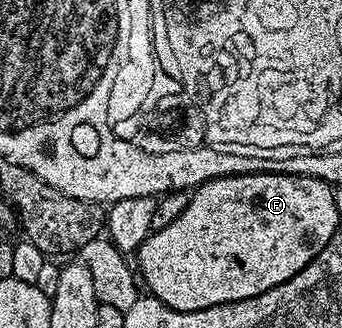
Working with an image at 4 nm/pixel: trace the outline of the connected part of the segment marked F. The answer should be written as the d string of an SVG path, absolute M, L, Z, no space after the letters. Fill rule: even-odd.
M209 178L188 198L189 202L180 203L183 216L179 220L166 217L150 234L148 242L131 255L132 265L139 268L140 281L149 282L148 297L157 298L159 304L171 306L175 312L204 312L212 306L240 304L245 298L263 296L300 271L297 269L297 182L229 182L226 178Z

